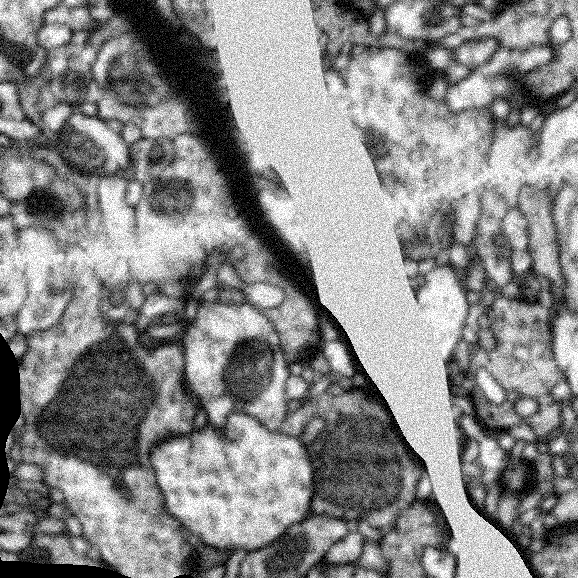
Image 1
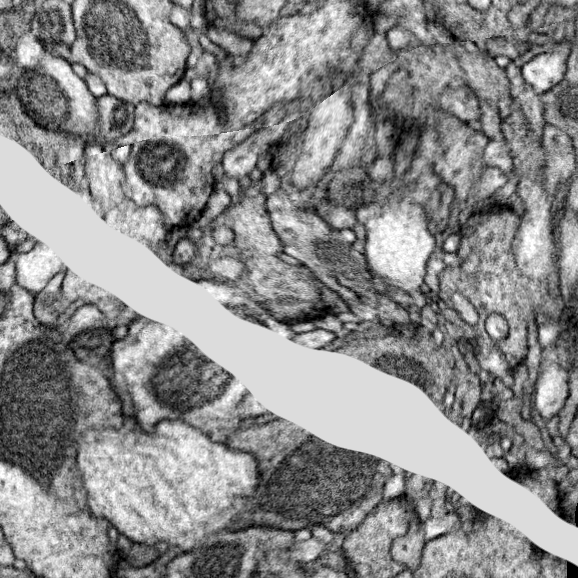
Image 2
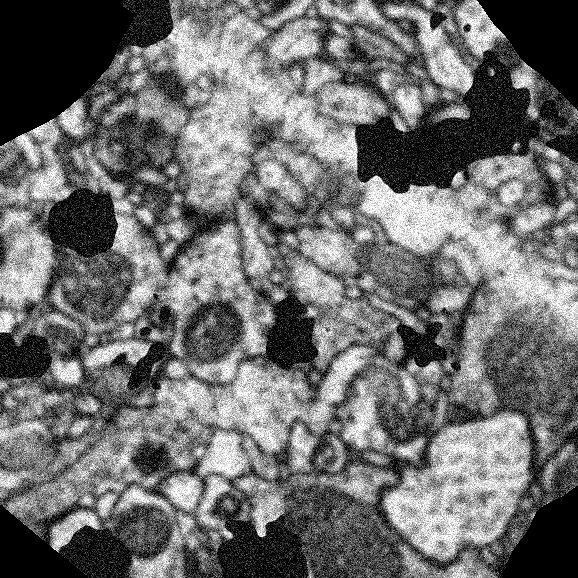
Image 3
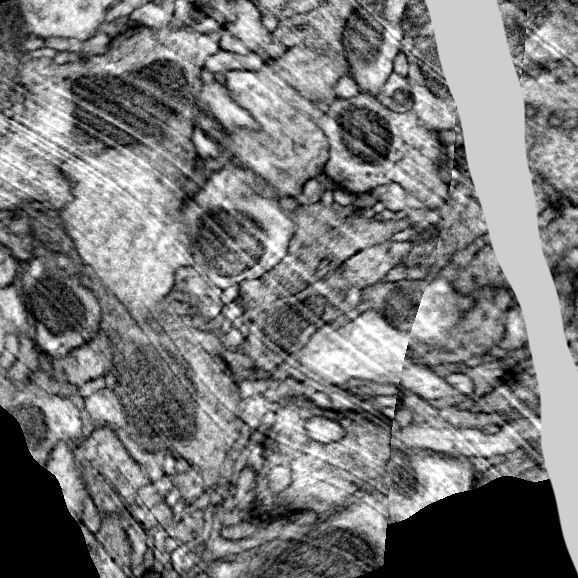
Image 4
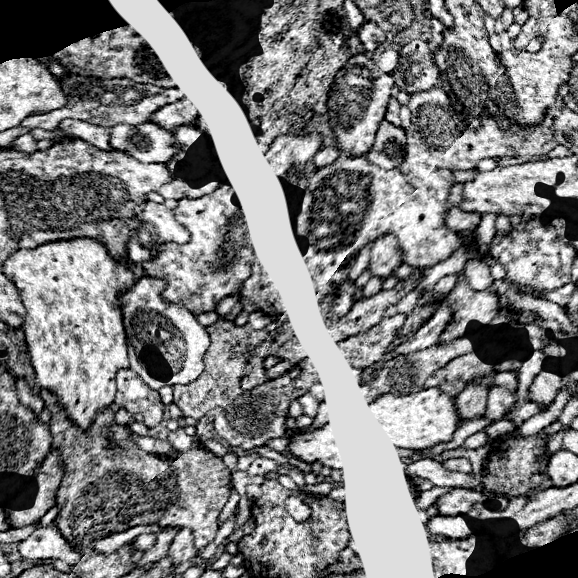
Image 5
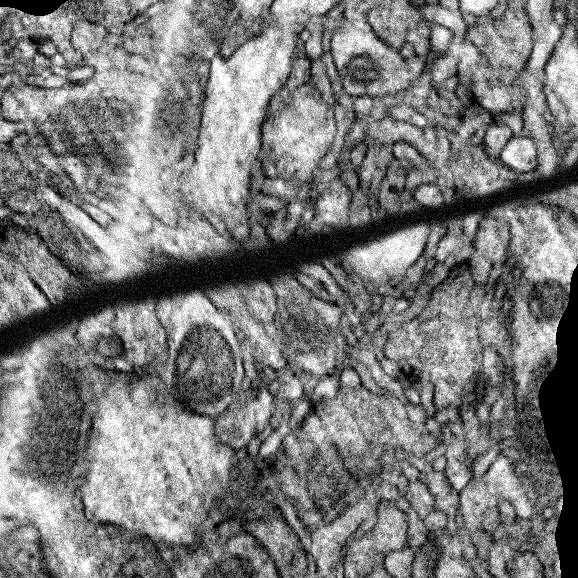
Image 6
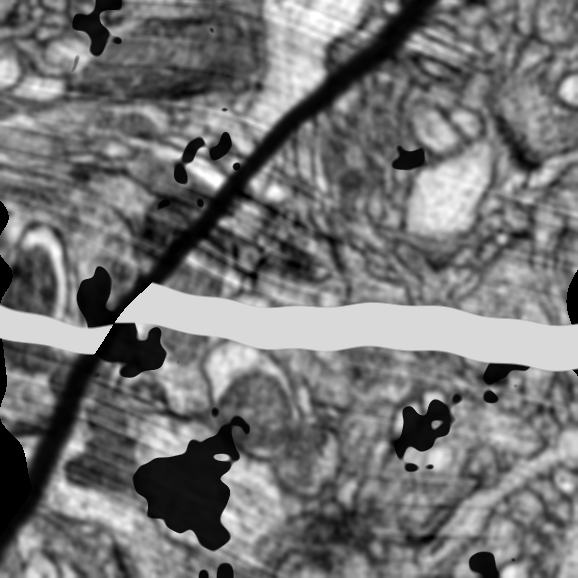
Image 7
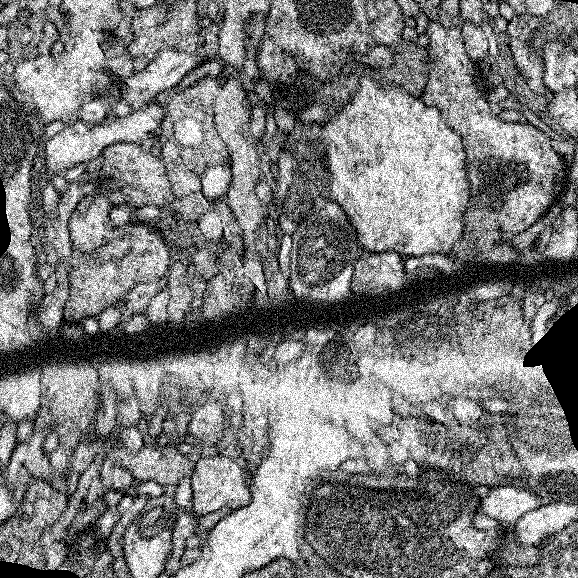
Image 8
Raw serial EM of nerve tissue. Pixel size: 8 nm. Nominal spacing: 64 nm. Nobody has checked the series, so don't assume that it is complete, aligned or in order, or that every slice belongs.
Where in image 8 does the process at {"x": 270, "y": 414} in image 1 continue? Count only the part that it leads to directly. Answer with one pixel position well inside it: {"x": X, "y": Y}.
{"x": 322, "y": 255}

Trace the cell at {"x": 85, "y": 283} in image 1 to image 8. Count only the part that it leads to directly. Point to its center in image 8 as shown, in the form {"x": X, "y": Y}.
{"x": 513, "y": 167}

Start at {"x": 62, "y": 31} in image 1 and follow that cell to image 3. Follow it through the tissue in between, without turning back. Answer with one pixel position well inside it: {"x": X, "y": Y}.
{"x": 3, "y": 324}

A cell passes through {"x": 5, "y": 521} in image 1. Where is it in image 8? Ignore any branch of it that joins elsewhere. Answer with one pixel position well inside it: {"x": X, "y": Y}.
{"x": 564, "y": 64}

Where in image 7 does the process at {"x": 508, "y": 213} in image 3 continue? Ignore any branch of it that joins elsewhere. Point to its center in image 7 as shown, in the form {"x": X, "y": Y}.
{"x": 511, "y": 302}

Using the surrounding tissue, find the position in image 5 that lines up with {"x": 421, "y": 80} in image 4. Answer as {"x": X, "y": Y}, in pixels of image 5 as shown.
{"x": 416, "y": 132}

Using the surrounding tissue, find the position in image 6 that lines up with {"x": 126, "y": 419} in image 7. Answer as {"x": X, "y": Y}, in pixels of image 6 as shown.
{"x": 82, "y": 381}

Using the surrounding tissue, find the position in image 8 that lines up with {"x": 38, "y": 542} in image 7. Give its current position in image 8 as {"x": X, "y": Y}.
{"x": 559, "y": 105}

